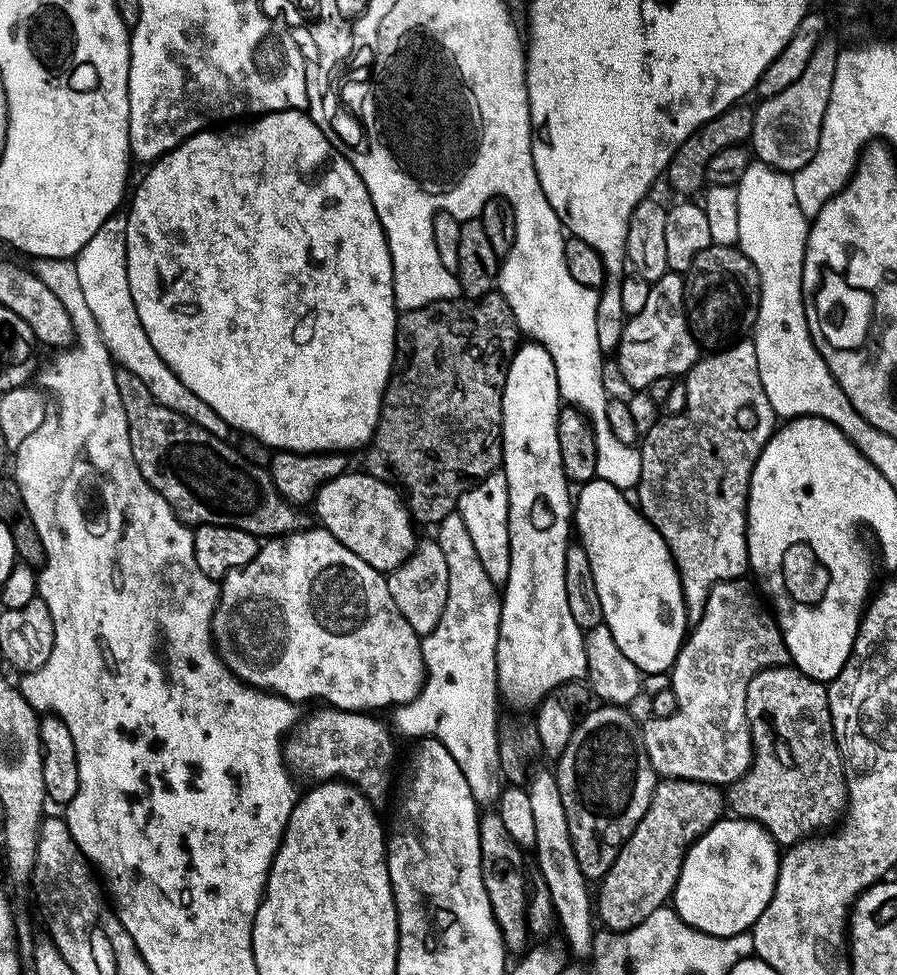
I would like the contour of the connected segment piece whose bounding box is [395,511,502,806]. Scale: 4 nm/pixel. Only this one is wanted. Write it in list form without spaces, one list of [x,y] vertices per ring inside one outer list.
[[[459,511],[435,525],[434,539],[442,546],[450,570],[448,597],[438,626],[420,642],[424,684],[413,700],[395,709],[395,731],[411,738],[440,740],[450,750],[450,758],[458,762],[458,770],[466,774],[477,805],[492,806],[499,801],[502,791],[496,716],[496,651],[502,596],[498,585],[490,582],[490,574],[483,569]]]

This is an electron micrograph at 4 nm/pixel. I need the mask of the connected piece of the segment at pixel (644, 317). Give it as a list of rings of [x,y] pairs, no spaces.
[[[668,271],[652,284],[646,306],[642,306],[638,314],[625,319],[614,359],[620,367],[620,376],[629,384],[629,389],[646,390],[654,378],[683,377],[701,359],[702,348],[692,337],[688,311],[684,308],[684,281],[685,277],[681,273]]]

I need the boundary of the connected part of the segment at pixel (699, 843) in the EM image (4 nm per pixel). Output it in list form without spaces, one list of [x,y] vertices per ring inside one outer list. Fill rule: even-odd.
[[[721,818],[688,847],[671,907],[690,927],[715,936],[747,932],[766,910],[780,873],[782,852],[772,835],[753,820]]]

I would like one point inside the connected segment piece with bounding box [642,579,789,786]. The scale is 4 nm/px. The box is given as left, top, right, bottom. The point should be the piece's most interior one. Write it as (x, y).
(707, 739)

